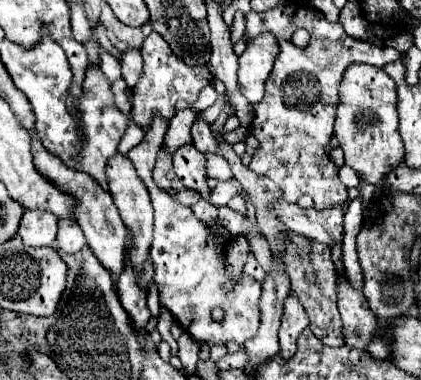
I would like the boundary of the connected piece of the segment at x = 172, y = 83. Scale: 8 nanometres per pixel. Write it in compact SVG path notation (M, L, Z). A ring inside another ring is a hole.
M151 32L145 38L141 56L143 56L143 74L133 90L133 110L131 112L133 112L135 122L139 122L143 128L149 126L151 118L157 112L163 114L165 118L173 118L177 100L185 100L189 104L195 102L199 92L213 80L207 66L193 66L193 68L187 66L179 56L171 52L167 42L163 42L163 38L159 38L159 34L155 32Z

